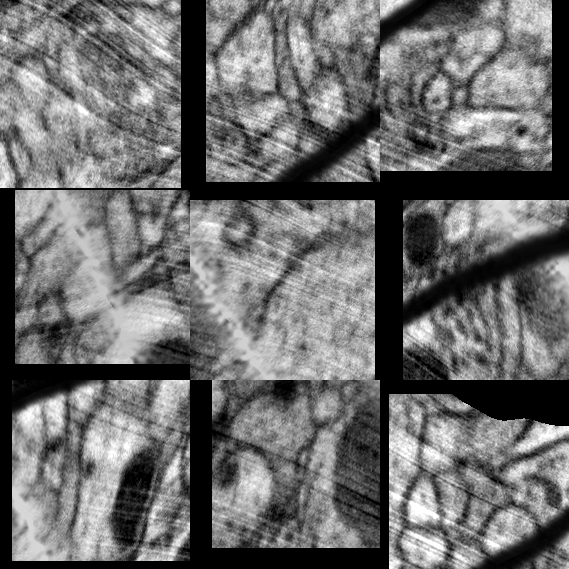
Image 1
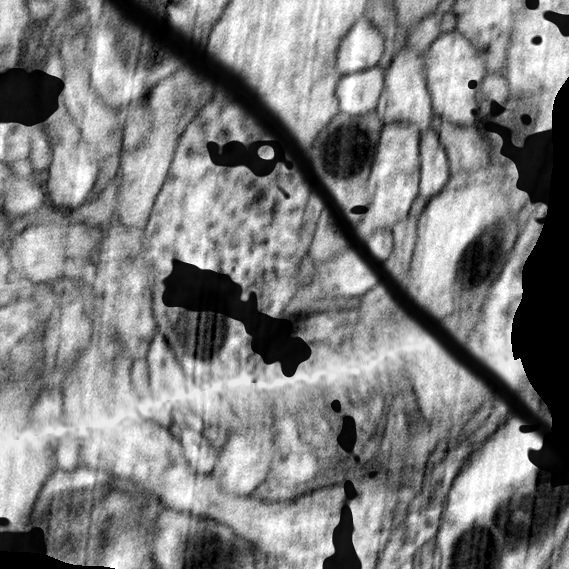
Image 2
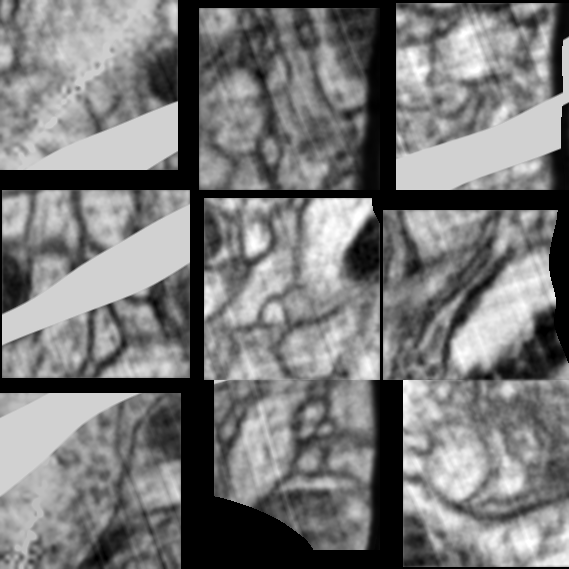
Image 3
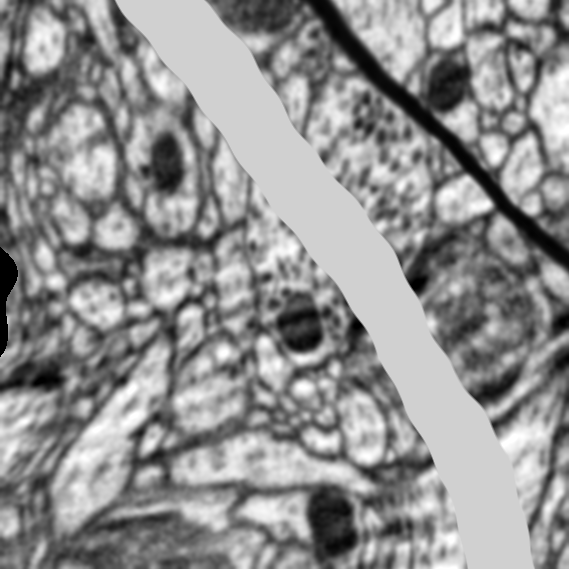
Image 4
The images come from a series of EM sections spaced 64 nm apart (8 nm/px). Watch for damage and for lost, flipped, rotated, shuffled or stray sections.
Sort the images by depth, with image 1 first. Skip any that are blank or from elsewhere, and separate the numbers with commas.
1, 2, 3, 4

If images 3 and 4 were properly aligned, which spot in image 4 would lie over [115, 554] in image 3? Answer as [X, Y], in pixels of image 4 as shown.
[435, 270]

